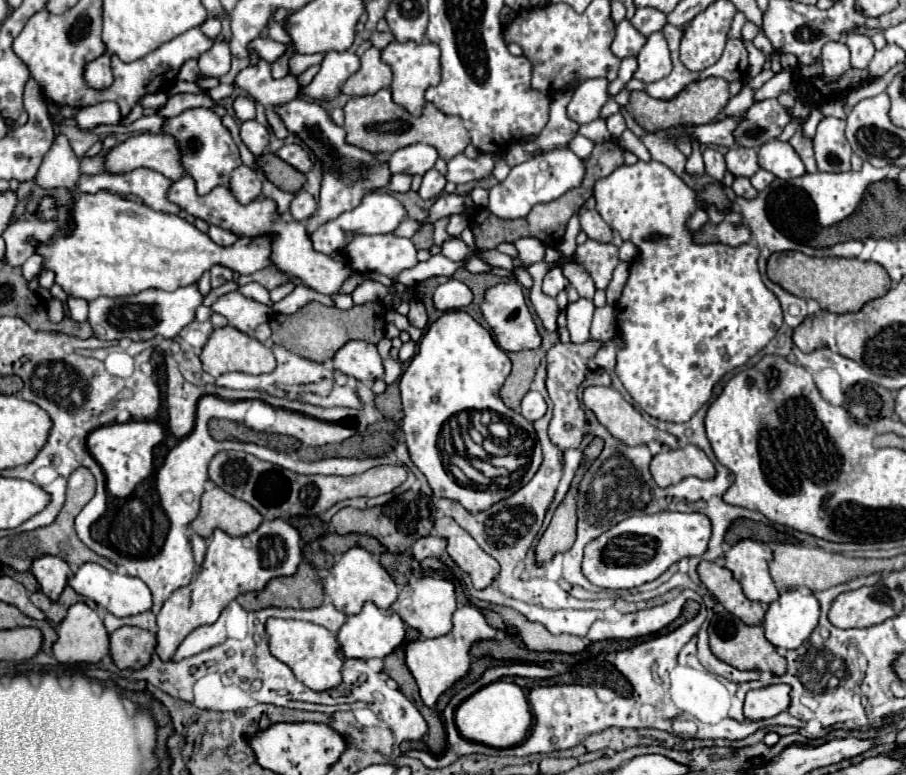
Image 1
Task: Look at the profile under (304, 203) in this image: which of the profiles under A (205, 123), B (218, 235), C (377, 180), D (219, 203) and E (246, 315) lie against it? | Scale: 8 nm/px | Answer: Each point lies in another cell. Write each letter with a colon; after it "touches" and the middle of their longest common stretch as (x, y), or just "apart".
A: apart
B: apart
C: touches (313, 212)
D: touches (297, 220)
E: apart

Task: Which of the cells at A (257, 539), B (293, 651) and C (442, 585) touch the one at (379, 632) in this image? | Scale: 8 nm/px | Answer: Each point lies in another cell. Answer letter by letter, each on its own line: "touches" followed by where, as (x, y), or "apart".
A: apart
B: touches (339, 646)
C: touches (398, 616)

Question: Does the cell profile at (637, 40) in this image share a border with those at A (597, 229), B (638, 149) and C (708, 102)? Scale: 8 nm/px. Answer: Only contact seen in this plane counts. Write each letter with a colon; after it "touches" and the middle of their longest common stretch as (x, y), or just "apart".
A: apart
B: apart
C: apart

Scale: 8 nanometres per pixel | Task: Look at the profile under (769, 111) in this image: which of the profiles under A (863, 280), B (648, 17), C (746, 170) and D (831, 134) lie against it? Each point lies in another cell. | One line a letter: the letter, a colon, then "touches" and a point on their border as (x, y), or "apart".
A: apart
B: apart
C: touches (745, 147)
D: apart

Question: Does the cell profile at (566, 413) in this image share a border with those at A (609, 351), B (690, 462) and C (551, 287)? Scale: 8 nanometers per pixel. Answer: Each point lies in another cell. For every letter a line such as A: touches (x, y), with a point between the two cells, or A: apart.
A: touches (593, 356)
B: apart
C: apart

